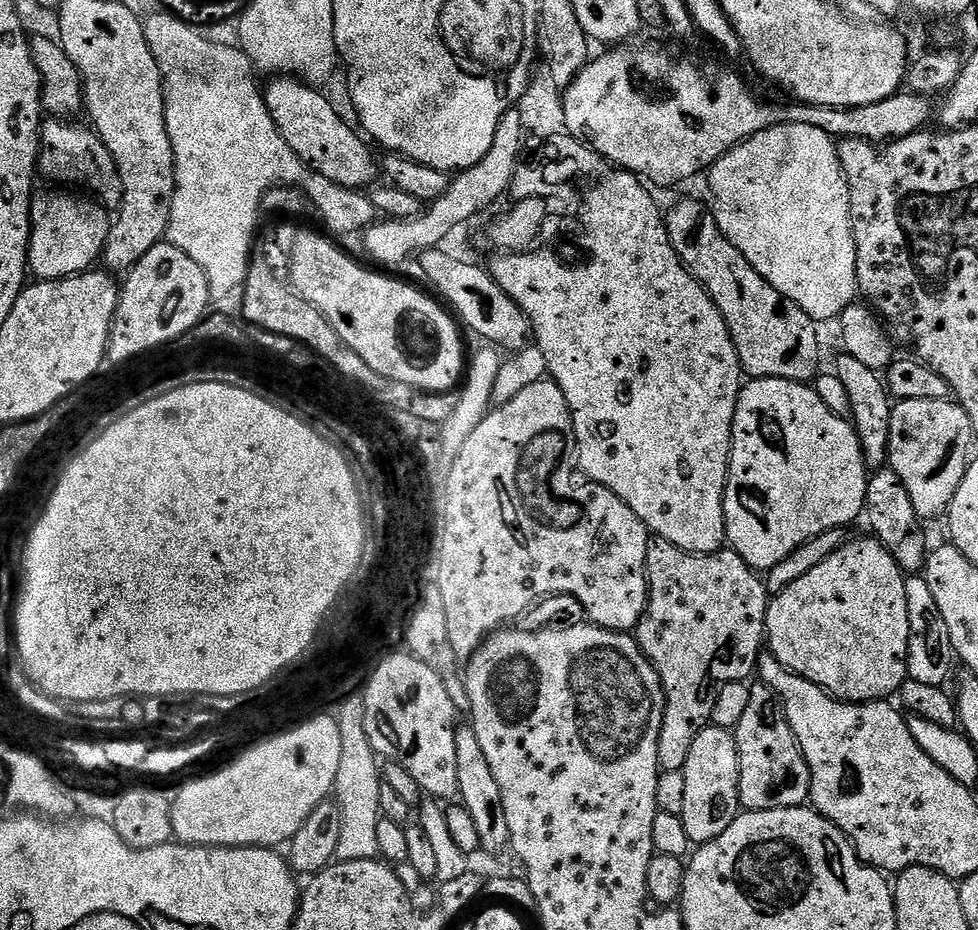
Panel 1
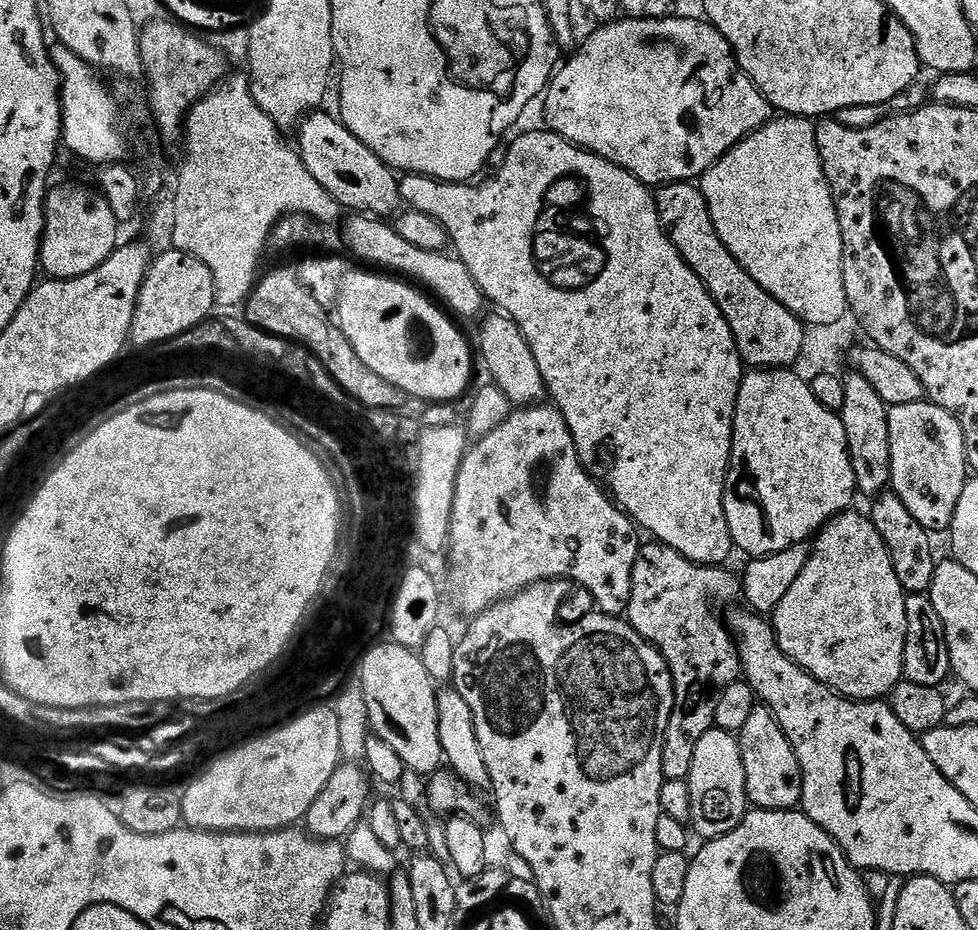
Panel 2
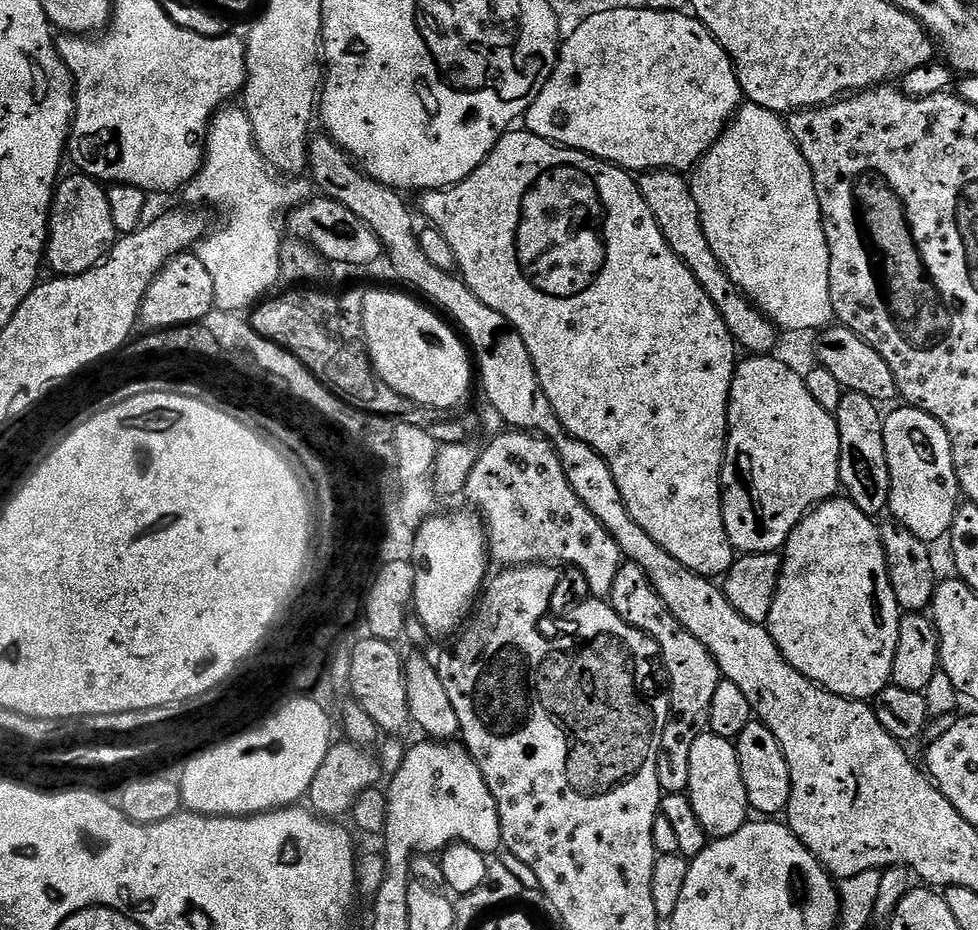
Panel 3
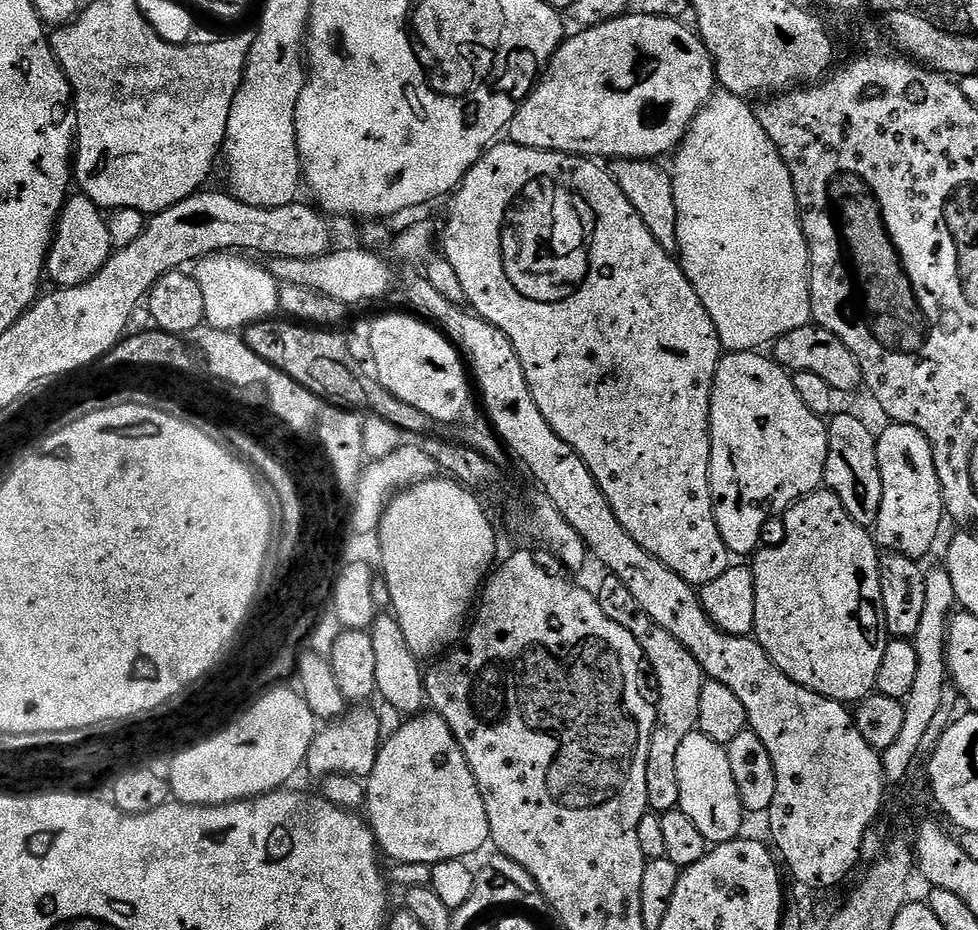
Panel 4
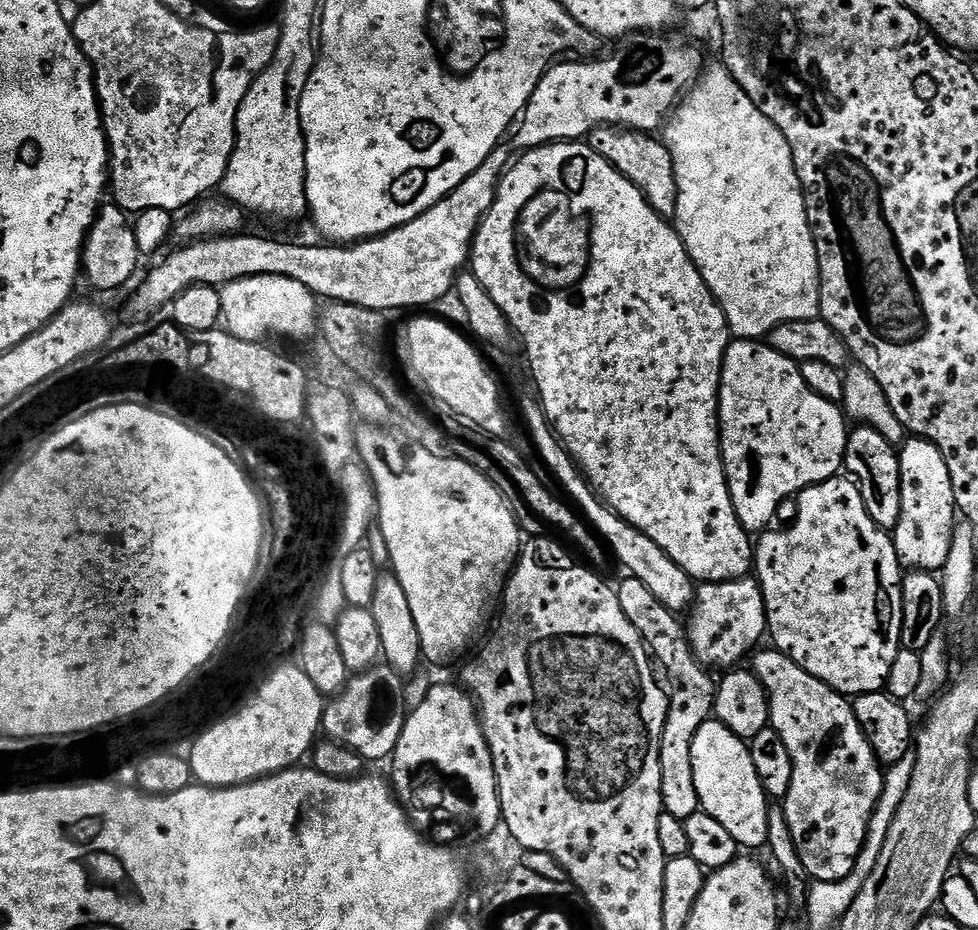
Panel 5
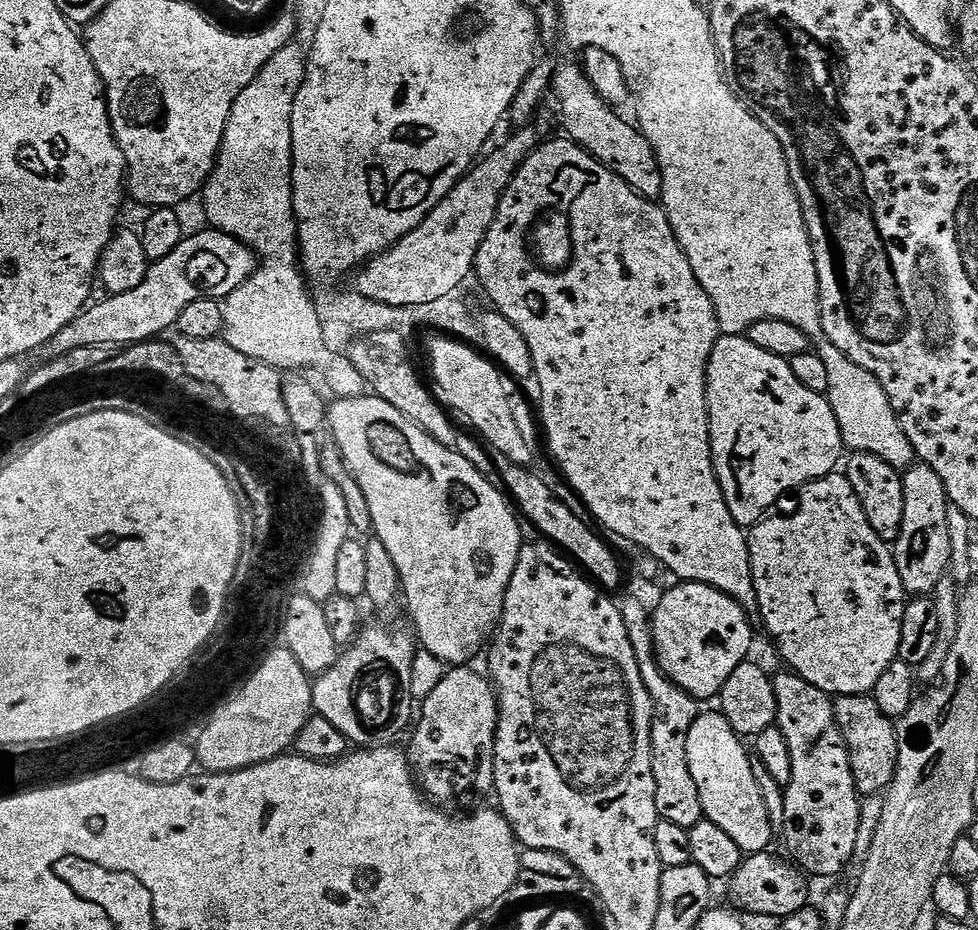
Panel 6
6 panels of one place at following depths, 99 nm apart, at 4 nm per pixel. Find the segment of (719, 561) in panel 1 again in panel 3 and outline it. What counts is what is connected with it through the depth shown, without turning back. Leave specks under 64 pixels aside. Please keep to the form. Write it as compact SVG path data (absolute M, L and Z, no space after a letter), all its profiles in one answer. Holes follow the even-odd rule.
M631 562L621 563L618 575L614 578L610 603L625 622L639 632L645 632L656 643L663 671L664 668L668 671L672 692L670 691L668 724L662 730L658 754L658 782L661 793L687 793L690 782L690 749L694 742L698 742L701 732L708 728L710 702L714 702L714 690L718 690L722 679L720 668L710 650L702 646L702 642L698 642L698 638L690 634L690 630L686 630L686 626L671 613L666 602L658 598L642 566Z

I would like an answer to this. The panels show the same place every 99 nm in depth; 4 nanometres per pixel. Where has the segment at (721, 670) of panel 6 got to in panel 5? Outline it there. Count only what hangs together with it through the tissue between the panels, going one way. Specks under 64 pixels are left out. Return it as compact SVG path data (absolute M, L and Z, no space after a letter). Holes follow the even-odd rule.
M752 578L727 580L725 583L728 588L707 588L701 583L695 589L695 601L690 608L692 617L686 620L686 635L693 655L700 664L712 670L728 670L739 665L736 663L748 651L751 653L768 631L768 615L759 583ZM735 582L738 588L732 588Z

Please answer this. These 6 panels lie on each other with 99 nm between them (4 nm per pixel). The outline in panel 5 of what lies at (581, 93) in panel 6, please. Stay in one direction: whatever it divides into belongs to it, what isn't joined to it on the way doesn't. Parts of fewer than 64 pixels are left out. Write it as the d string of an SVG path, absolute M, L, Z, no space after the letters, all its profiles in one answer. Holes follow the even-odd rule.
M615 126L595 128L588 133L586 143L606 162L610 162L628 181L640 188L640 193L648 199L648 204L659 216L675 217L678 206L678 182L674 174L674 162L667 144L652 134L633 132Z

